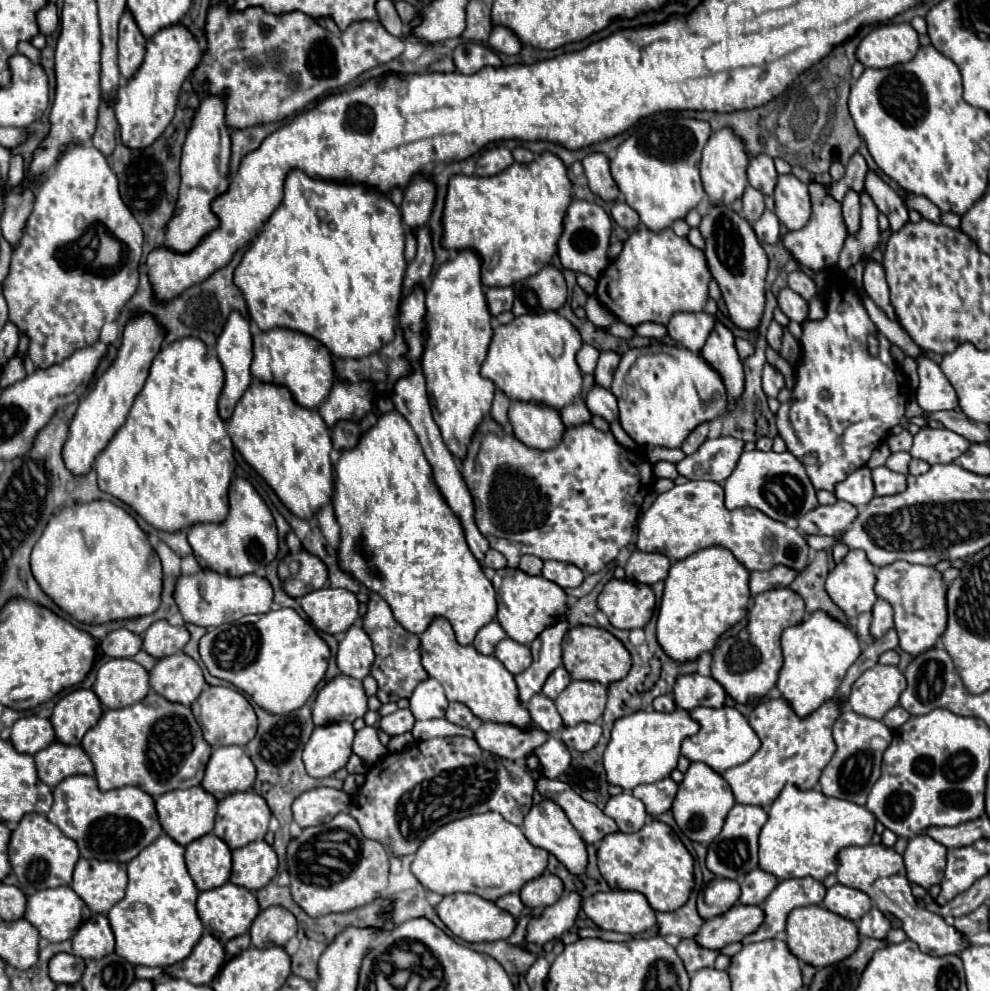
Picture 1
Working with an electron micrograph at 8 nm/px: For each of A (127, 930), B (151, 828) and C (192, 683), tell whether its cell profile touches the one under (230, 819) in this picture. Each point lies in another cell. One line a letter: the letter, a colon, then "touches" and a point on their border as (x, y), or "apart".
A: apart
B: apart
C: apart

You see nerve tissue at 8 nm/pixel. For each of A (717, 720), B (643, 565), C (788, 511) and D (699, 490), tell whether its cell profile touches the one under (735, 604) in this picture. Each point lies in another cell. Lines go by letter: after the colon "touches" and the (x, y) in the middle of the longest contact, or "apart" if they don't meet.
A: apart
B: touches (668, 571)
C: apart
D: touches (721, 547)

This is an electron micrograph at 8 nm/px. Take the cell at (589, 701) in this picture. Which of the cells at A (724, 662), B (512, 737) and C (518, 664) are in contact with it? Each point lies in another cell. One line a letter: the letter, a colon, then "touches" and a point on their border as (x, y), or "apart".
A: apart
B: apart
C: apart

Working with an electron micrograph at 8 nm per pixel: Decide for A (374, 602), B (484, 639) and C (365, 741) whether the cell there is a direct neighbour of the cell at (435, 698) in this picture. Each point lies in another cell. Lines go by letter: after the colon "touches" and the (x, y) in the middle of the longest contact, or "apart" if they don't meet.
A: touches (415, 687)
B: apart
C: apart

